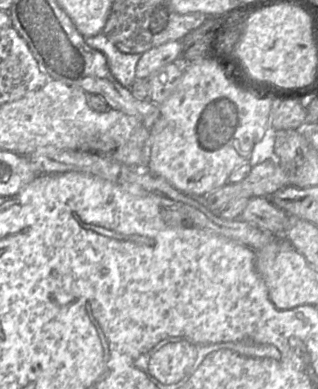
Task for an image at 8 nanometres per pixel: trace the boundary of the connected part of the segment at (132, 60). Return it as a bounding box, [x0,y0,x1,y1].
[84,33,141,88]

